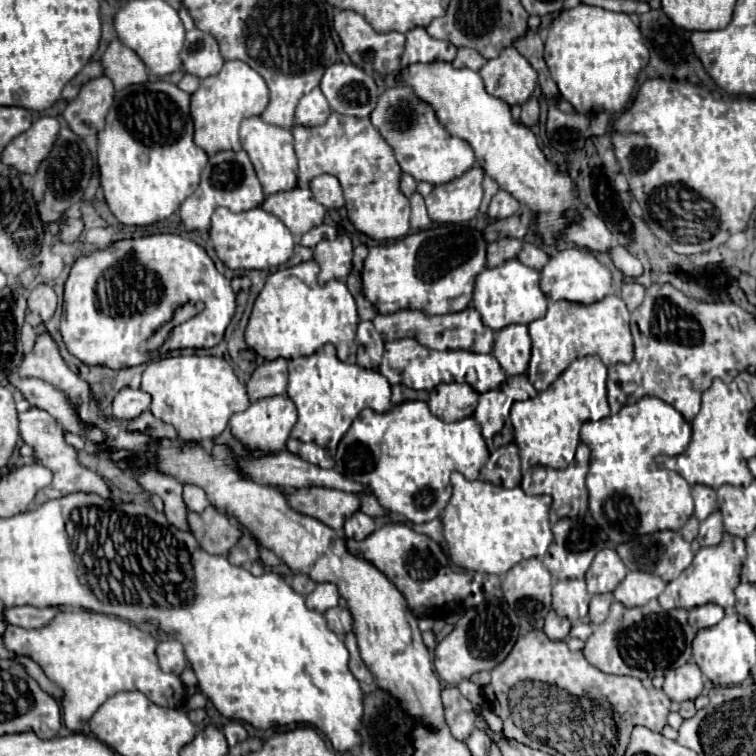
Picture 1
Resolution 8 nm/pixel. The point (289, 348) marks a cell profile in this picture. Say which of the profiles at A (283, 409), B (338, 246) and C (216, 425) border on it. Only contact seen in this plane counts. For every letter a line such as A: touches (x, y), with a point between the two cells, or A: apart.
A: apart
B: touches (319, 272)
C: apart

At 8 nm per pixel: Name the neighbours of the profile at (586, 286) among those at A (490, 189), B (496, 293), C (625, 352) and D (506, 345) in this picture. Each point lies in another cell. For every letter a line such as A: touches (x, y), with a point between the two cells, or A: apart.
A: apart
B: touches (541, 288)
C: touches (580, 303)
D: apart

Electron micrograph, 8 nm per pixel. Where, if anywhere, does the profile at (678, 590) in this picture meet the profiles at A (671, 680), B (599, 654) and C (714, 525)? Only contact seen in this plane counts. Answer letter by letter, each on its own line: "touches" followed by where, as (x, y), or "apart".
A: apart
B: touches (670, 609)
C: touches (719, 540)

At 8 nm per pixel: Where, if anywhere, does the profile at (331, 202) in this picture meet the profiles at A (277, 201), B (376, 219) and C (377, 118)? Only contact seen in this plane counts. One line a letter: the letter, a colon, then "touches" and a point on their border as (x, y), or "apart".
A: touches (315, 198)
B: touches (336, 178)
C: apart

